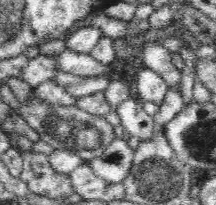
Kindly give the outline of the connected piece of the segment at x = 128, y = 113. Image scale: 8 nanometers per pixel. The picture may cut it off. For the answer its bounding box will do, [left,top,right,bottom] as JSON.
[115,96,154,141]

